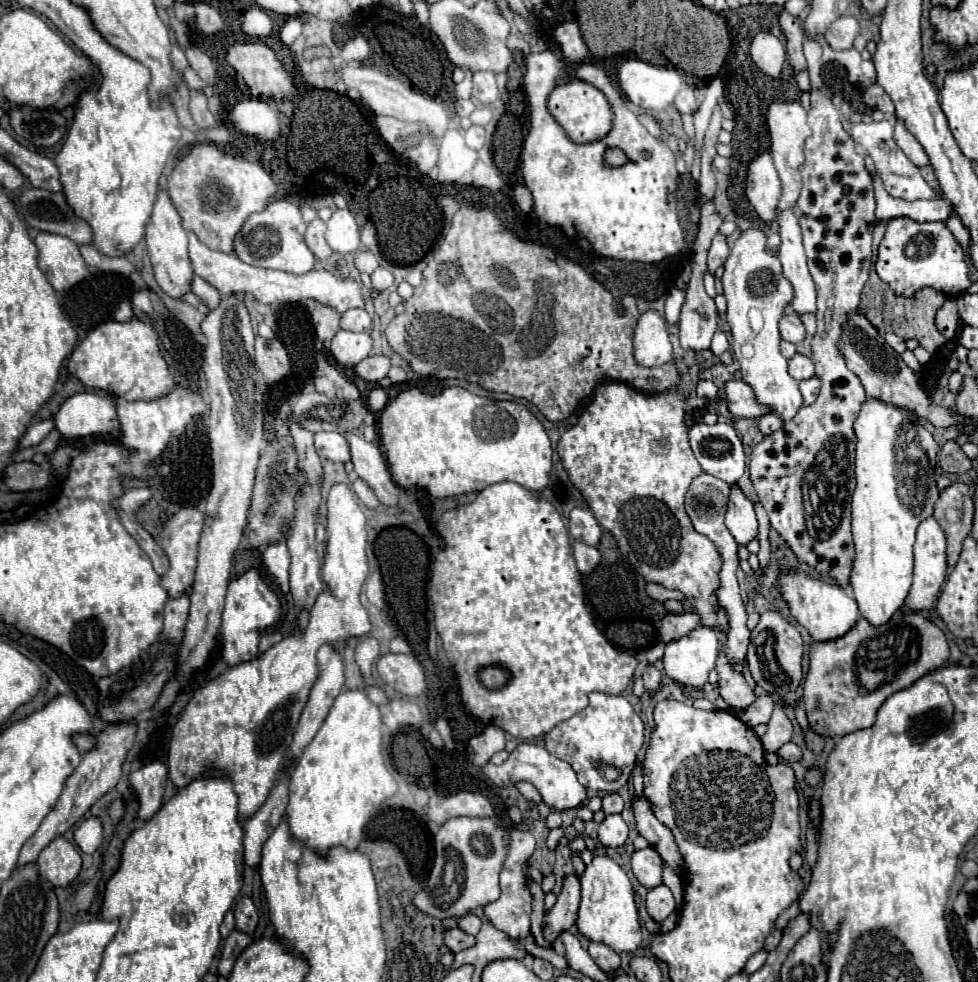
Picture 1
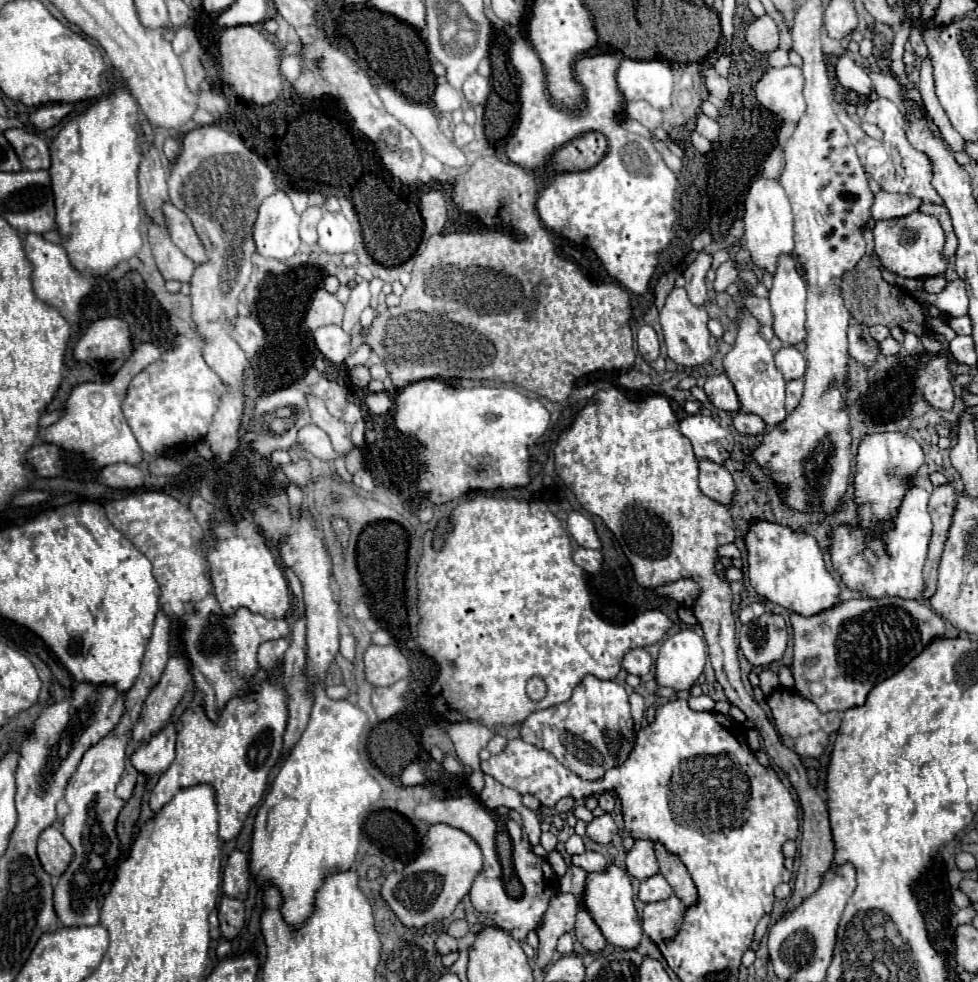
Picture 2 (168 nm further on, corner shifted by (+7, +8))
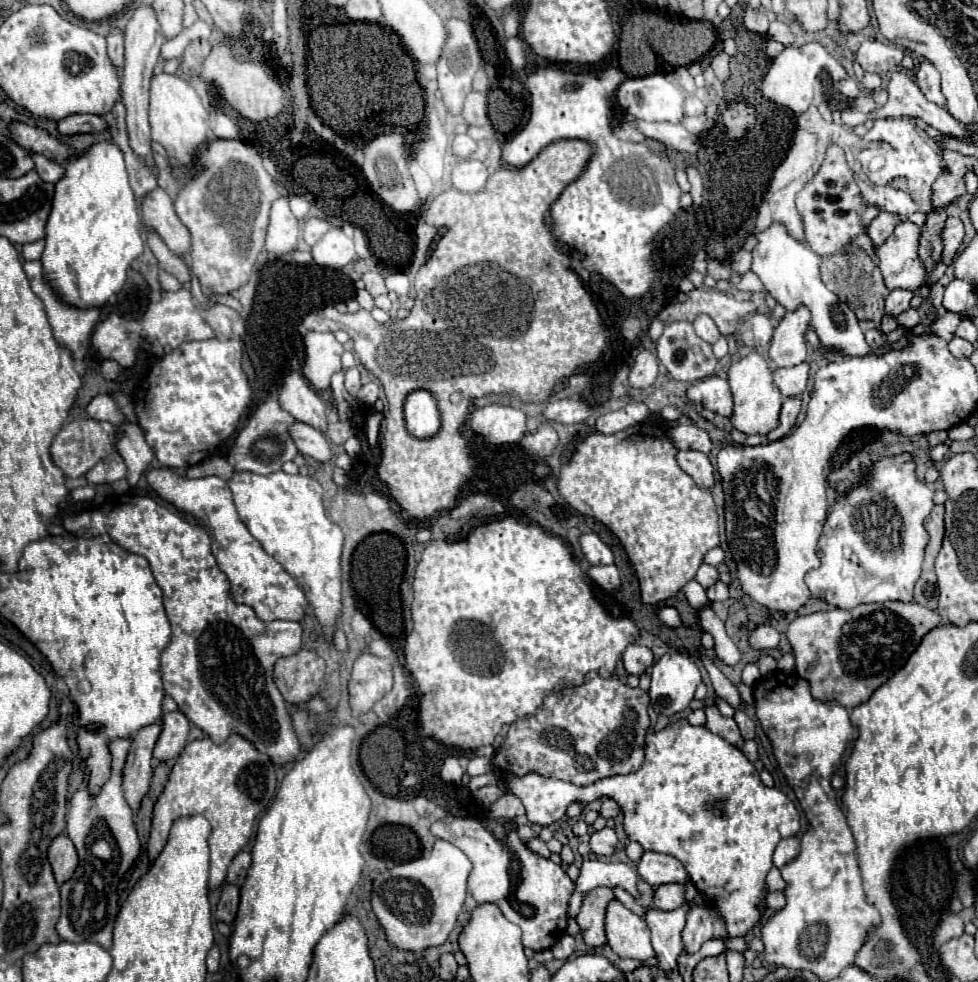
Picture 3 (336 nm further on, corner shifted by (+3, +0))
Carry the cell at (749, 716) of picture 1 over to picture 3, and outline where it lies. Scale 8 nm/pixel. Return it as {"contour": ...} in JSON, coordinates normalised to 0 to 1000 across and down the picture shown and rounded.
{"contour":[[[764,676],[762,680],[760,680],[760,697],[766,697],[766,699],[770,699],[770,697],[774,697],[776,692],[778,692],[778,686],[776,686],[776,680],[774,680],[774,676]]]}

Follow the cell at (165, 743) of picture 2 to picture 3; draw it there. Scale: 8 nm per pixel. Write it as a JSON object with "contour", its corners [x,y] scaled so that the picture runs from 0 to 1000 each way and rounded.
{"contour":[[[169,725],[165,729],[165,747],[158,758],[156,770],[163,774],[175,774],[185,768],[193,747],[193,731],[185,725]]]}

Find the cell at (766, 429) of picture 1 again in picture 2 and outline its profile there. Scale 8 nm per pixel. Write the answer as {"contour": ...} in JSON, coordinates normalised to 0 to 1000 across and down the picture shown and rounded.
{"contour":[[[754,420],[749,426],[749,434],[756,442],[780,442],[782,440],[782,430],[774,422],[764,422],[764,420]]]}

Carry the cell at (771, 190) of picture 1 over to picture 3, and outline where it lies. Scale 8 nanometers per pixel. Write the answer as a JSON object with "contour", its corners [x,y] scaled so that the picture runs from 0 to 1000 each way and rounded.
{"contour":[[[799,228],[786,230],[782,236],[774,236],[774,251],[770,253],[770,271],[782,295],[803,314],[815,316],[823,312],[829,318],[829,334],[837,342],[839,354],[848,358],[856,358],[860,363],[884,363],[891,360],[893,354],[884,348],[884,342],[878,334],[878,326],[874,318],[862,310],[837,283],[837,261],[829,257],[823,248],[811,244]]]}

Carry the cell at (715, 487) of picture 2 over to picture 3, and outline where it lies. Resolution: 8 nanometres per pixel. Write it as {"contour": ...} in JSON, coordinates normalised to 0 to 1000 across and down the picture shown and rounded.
{"contour":[[[692,458],[692,473],[696,475],[698,481],[702,481],[717,497],[725,499],[731,489],[729,489],[729,475],[725,466],[719,460],[713,458]]]}

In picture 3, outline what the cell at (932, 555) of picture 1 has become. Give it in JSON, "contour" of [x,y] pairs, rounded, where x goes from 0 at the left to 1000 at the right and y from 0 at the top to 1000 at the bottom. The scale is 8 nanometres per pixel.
{"contour":[[[923,460],[923,462],[905,464],[897,468],[889,479],[884,479],[884,489],[880,493],[870,495],[864,505],[856,507],[856,511],[852,513],[846,525],[846,532],[842,536],[842,544],[835,556],[839,576],[829,580],[823,587],[829,607],[844,609],[846,615],[862,619],[862,621],[870,621],[878,615],[907,613],[907,611],[931,613],[934,597],[942,585],[944,560],[950,550],[950,544],[944,538],[944,532],[950,525],[954,515],[956,515],[954,499],[938,487],[934,462]]]}

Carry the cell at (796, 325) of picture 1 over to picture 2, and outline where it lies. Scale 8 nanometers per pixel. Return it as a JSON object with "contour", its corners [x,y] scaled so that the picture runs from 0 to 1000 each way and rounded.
{"contour":[[[764,303],[762,305],[762,314],[782,332],[788,332],[790,330],[790,320],[788,320],[788,310],[784,303]]]}

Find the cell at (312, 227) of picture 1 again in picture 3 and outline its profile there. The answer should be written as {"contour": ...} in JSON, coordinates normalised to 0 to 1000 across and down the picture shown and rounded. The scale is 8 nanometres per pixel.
{"contour":[[[318,222],[312,226],[312,232],[310,232],[310,244],[320,251],[324,244],[328,244],[328,240],[336,234],[336,226],[328,224],[328,222]]]}

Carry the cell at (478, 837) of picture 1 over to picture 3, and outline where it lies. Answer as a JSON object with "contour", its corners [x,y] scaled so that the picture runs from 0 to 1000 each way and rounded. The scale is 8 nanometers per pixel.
{"contour":[[[447,855],[437,872],[404,880],[400,886],[385,890],[379,906],[379,927],[400,963],[420,969],[451,963],[467,941],[478,910],[480,888],[482,876],[461,857]]]}

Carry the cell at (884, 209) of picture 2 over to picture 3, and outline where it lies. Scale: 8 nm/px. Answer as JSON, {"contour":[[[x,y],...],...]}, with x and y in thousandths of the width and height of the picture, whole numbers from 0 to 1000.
{"contour":[[[899,216],[899,220],[889,228],[887,232],[887,238],[893,246],[893,251],[901,251],[911,238],[913,238],[913,232],[915,228],[919,226],[919,222],[915,218],[909,218],[909,216]]]}

